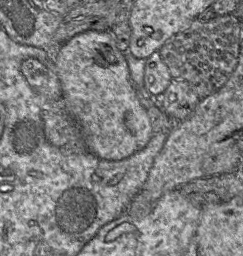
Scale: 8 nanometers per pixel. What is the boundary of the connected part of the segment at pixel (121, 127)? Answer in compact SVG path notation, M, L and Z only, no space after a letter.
M88 30L73 36L52 56L59 77L62 96L71 118L77 124L87 150L100 159L119 161L143 149L153 132L147 110L140 104L124 57L111 32Z

